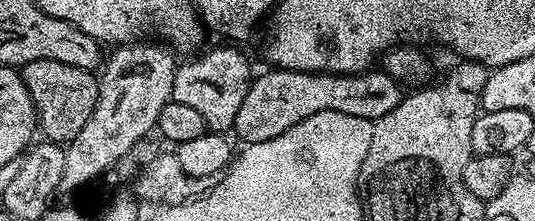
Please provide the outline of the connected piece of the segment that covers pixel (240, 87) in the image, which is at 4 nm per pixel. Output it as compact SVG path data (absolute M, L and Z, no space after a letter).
M237 47L210 48L199 51L177 65L172 78L172 99L184 102L184 106L195 108L204 117L207 129L219 134L231 131L236 122L236 113L244 102L244 94L248 94L252 71L246 56L237 52Z

